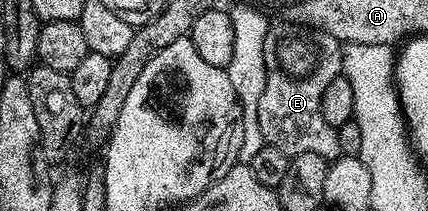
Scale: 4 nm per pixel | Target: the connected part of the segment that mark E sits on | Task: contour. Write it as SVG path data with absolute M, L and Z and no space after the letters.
M282 23L276 28L268 27L265 37L267 81L257 101L258 135L263 136L263 144L277 146L289 158L297 154L321 154L329 162L338 160L339 134L325 122L325 114L321 114L321 94L325 94L325 86L343 71L344 45L319 28Z

